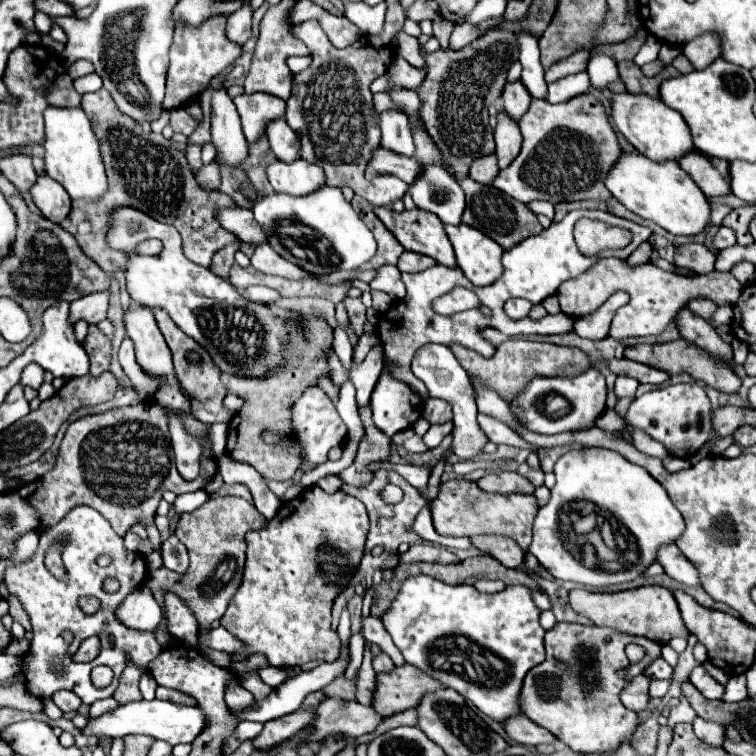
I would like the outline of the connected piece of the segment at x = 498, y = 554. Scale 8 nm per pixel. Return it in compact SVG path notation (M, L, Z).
M473 536L471 540L479 550L493 554L499 562L509 568L519 568L523 562L521 548L507 536Z

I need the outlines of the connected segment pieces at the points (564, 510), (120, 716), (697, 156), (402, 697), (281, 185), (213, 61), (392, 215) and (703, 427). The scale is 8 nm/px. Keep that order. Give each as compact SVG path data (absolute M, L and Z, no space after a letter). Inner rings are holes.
M581 448L563 454L555 464L557 484L551 490L551 500L539 508L533 524L533 544L529 552L555 578L601 588L621 582L631 582L641 576L655 560L657 550L683 534L685 522L675 508L665 488L641 466L629 462L621 454L605 448Z
M139 700L139 702L129 702L119 706L117 710L91 720L89 724L83 728L83 734L87 736L111 736L111 738L123 738L127 734L145 734L145 736L153 736L157 740L165 740L171 746L181 744L181 742L193 742L197 732L201 732L201 728L205 726L205 718L201 716L199 708L195 706L177 706L171 702L163 702L163 700Z
M693 150L685 154L685 158L679 160L679 166L695 180L695 184L703 190L707 198L731 194L729 162L717 160L717 158L711 158Z
M405 664L389 674L377 676L377 692L375 692L373 708L387 718L395 712L417 708L417 704L427 692L435 692L439 688L445 688L439 680L431 678L419 668Z
M303 158L291 164L275 160L267 168L267 176L275 192L285 192L289 196L307 196L327 184L323 168L309 164Z
M225 14L211 16L203 20L199 26L191 26L185 22L177 22L177 34L173 42L173 52L169 56L169 68L167 70L165 98L163 108L173 110L187 106L203 94L205 88L209 88L209 82L213 76L223 72L227 66L231 66L241 54L243 46L237 42L231 42L225 34Z
M375 208L375 214L389 228L389 232L393 232L405 250L427 254L435 262L449 268L457 266L453 246L449 244L445 228L437 216L419 208L405 210L401 214L393 212L391 208Z
M673 384L667 388L651 390L631 402L625 420L665 444L667 450L679 458L693 456L713 434L709 398L699 384Z

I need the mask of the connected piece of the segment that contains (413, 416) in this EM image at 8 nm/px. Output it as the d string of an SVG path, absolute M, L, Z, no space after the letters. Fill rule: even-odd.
M383 370L371 396L371 410L375 426L391 438L417 422L423 410L423 400L411 392L407 384L393 380L393 376Z

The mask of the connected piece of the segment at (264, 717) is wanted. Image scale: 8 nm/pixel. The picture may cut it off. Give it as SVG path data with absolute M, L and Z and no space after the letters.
M343 610L343 614L341 614L341 622L339 622L337 634L339 634L339 640L341 640L341 650L339 650L337 660L333 660L333 662L323 662L323 664L319 664L317 668L313 668L311 672L301 672L301 674L295 676L295 678L287 678L281 686L273 688L273 692L271 692L269 698L257 702L253 708L249 708L249 710L245 710L245 712L239 712L239 714L235 714L235 716L237 716L239 720L255 720L255 722L269 722L269 720L281 718L281 716L285 716L285 714L289 714L289 712L295 712L295 710L301 706L301 702L305 700L307 694L325 688L325 686L331 684L337 676L341 676L341 674L347 670L349 660L351 660L351 658L349 658L349 638L351 638L351 630L349 630L349 612L347 612L347 610Z

